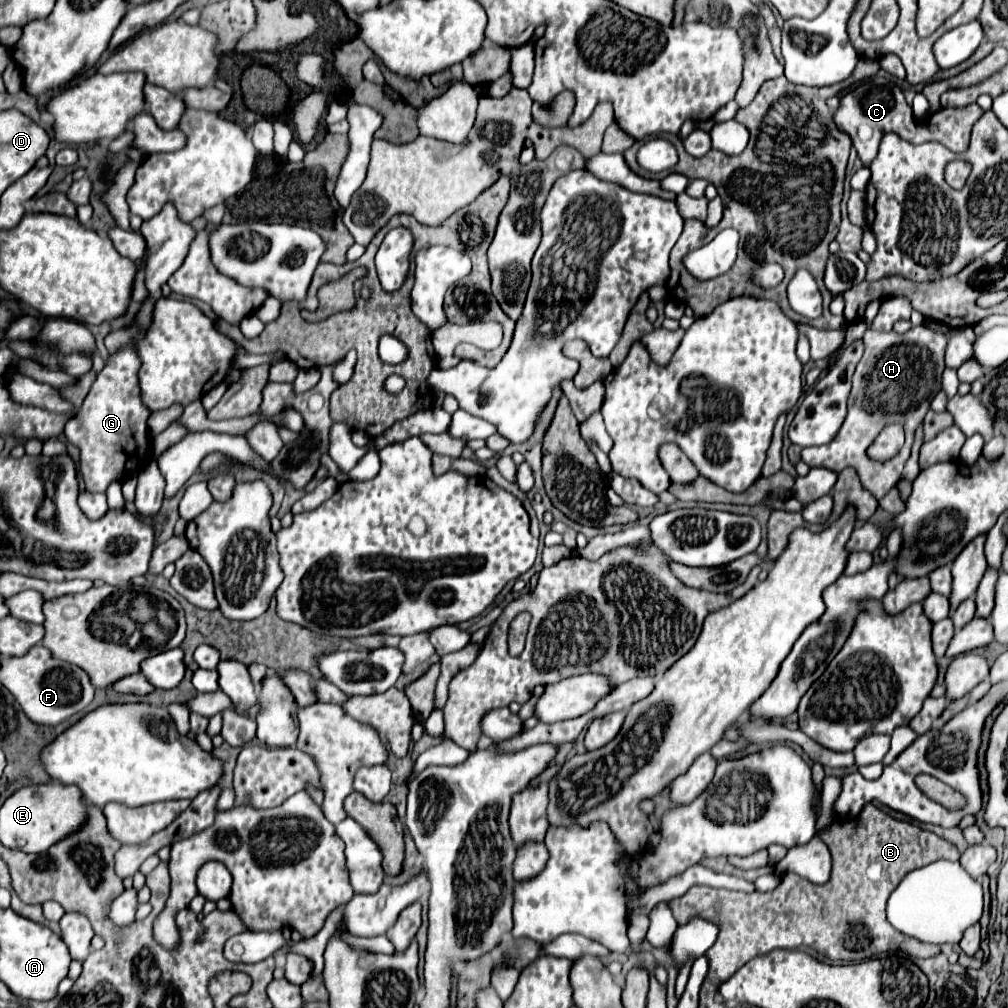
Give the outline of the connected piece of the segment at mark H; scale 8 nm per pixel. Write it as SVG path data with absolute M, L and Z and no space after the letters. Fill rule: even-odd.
M863 319L863 323L867 327L863 335L865 353L853 375L853 389L849 397L847 419L831 443L803 449L801 459L809 467L825 467L835 473L843 471L845 467L855 467L859 471L859 477L865 489L869 489L877 499L881 499L899 481L903 465L911 453L913 433L917 425L923 421L925 413L929 411L933 397L941 391L941 373L945 369L943 355L947 347L947 335L923 325L913 327L911 331L899 335L895 331L877 331L867 319ZM889 423L903 423L905 445L893 459L879 463L869 459L865 449L873 443L879 431Z

